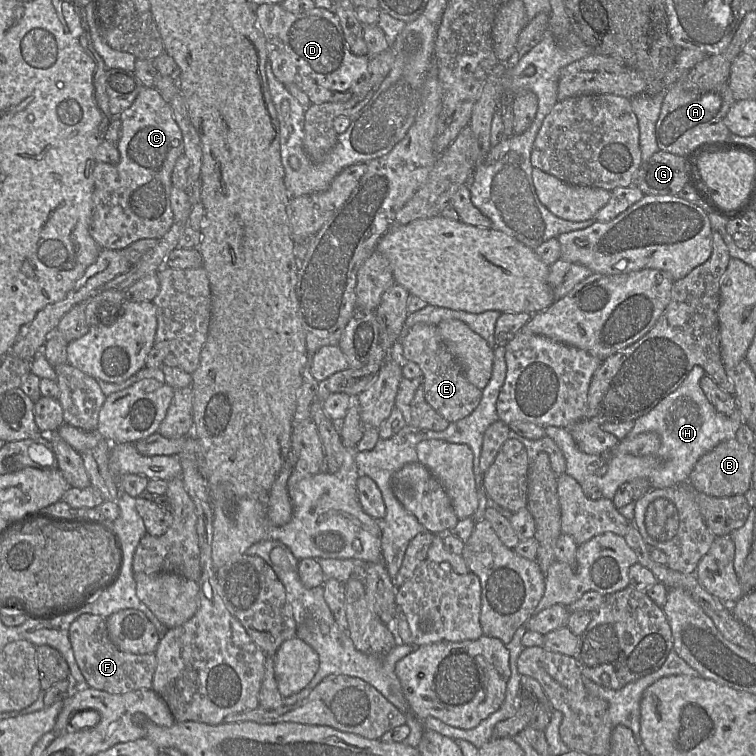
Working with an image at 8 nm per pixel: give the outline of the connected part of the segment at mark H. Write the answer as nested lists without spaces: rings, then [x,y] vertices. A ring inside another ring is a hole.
[[[695,365],[682,384],[674,392],[664,398],[650,412],[634,421],[633,428],[628,434],[628,437],[635,437],[638,434],[645,432],[655,432],[660,436],[661,445],[658,451],[654,454],[646,456],[634,456],[632,454],[587,454],[579,449],[569,431],[569,428],[542,426],[544,427],[546,436],[551,438],[557,444],[565,457],[565,473],[573,477],[580,485],[594,484],[598,486],[602,492],[602,497],[611,500],[621,485],[638,478],[646,479],[650,483],[652,489],[677,486],[689,482],[690,473],[697,461],[703,455],[713,450],[721,442],[736,439],[736,432],[743,422],[743,418],[738,410],[732,415],[725,415],[719,413],[709,402],[700,387],[700,380],[705,374],[706,373],[701,366]],[[603,457],[606,457],[606,464],[608,465],[607,473],[603,476],[597,476],[590,473],[588,471],[588,466]]]

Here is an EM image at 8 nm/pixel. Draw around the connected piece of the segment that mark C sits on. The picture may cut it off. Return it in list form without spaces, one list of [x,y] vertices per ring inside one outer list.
[[[143,87],[135,98],[133,104],[126,110],[124,110],[119,115],[122,126],[121,126],[121,136],[116,144],[119,153],[120,160],[117,164],[110,164],[104,162],[97,162],[94,168],[94,192],[93,192],[93,213],[92,220],[90,223],[89,232],[96,243],[101,247],[101,249],[113,249],[113,250],[123,250],[126,249],[131,244],[145,238],[162,238],[170,229],[174,223],[174,214],[171,209],[170,203],[170,193],[173,187],[171,181],[172,171],[176,164],[177,159],[184,153],[184,142],[182,132],[174,119],[173,111],[171,109],[170,103],[167,103],[155,87]]]

